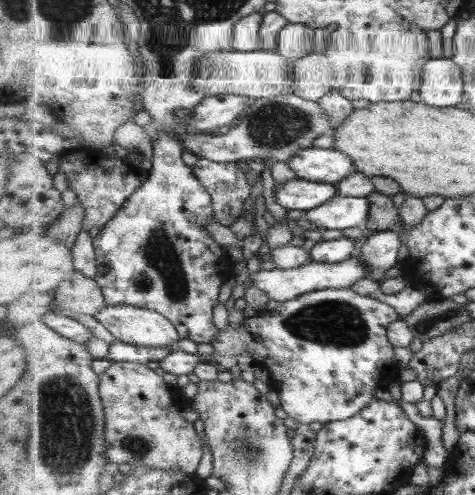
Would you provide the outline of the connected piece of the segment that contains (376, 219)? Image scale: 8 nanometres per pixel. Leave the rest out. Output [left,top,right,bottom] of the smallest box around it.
[366,191,400,234]

